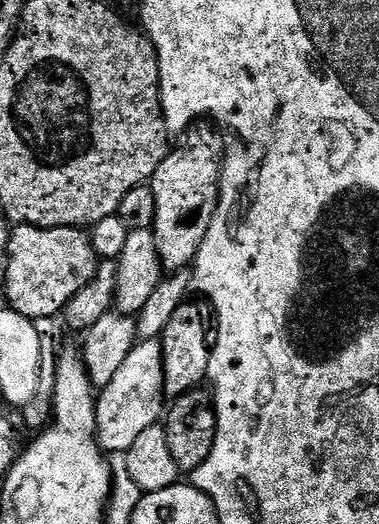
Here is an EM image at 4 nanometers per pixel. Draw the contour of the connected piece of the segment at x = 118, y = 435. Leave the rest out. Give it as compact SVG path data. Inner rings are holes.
M157 339L135 343L128 358L124 358L124 366L120 366L112 382L108 382L101 389L97 401L99 444L107 453L125 454L129 452L132 442L136 442L136 438L140 438L144 430L159 423L168 408L161 343Z

